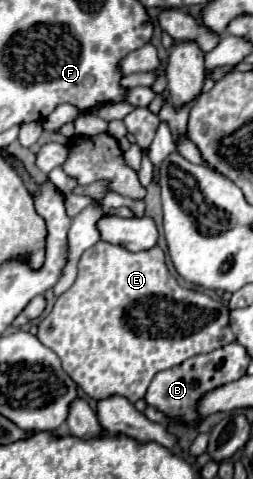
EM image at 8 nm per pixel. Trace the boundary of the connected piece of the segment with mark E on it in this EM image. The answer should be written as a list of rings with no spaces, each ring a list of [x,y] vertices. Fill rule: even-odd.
[[[100,240],[82,254],[76,282],[56,300],[52,312],[38,324],[38,340],[58,354],[64,372],[88,398],[100,402],[104,398],[124,396],[134,404],[144,398],[158,372],[174,368],[204,350],[216,350],[230,344],[234,334],[228,322],[228,308],[202,292],[182,288],[166,268],[166,256],[158,246],[136,254]]]

